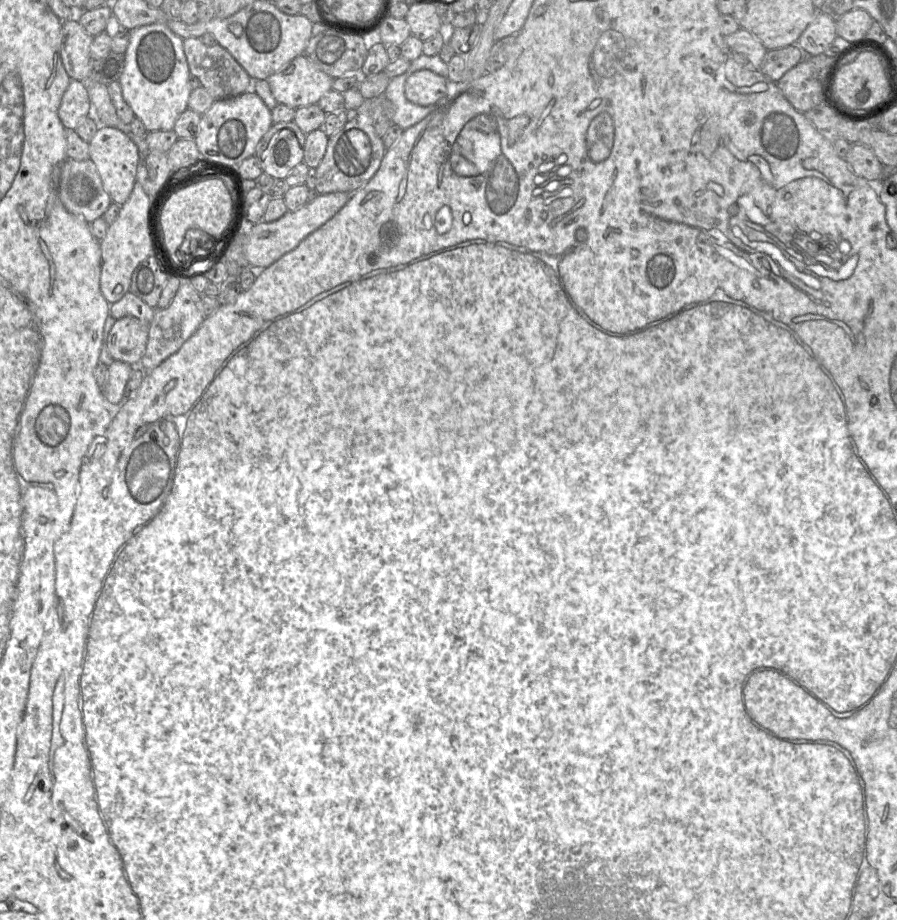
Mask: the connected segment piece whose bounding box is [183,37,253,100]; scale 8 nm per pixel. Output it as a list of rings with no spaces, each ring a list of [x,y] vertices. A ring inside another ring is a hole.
[[[191,37],[183,39],[183,47],[190,73],[215,100],[234,98],[251,89],[253,80],[249,74],[221,45],[207,46],[199,38]]]

